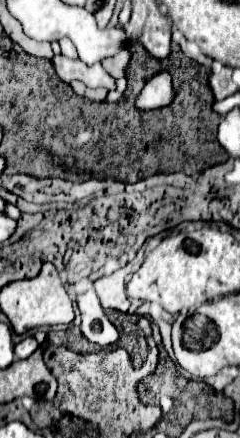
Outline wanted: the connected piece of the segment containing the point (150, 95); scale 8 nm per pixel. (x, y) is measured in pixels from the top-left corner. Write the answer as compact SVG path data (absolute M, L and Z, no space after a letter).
M159 73L149 83L143 87L141 95L137 97L139 109L155 109L161 105L169 105L173 99L173 89L171 89L171 77L169 73Z

